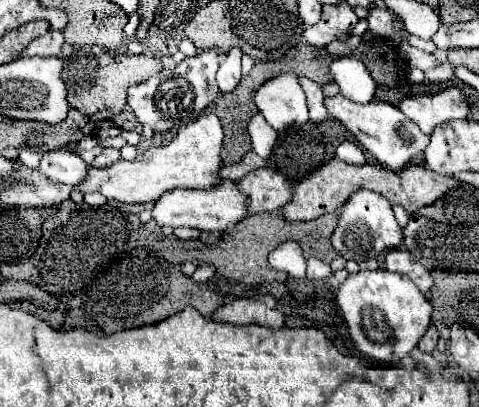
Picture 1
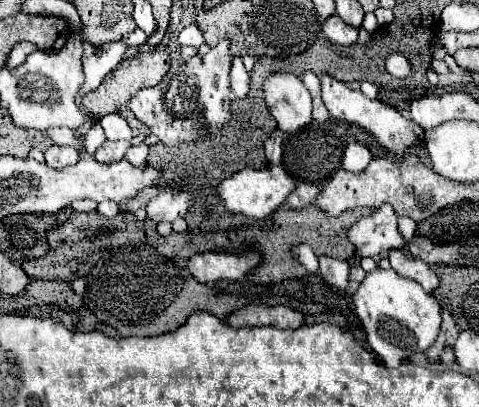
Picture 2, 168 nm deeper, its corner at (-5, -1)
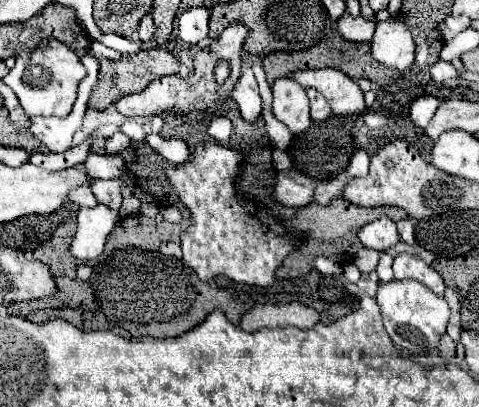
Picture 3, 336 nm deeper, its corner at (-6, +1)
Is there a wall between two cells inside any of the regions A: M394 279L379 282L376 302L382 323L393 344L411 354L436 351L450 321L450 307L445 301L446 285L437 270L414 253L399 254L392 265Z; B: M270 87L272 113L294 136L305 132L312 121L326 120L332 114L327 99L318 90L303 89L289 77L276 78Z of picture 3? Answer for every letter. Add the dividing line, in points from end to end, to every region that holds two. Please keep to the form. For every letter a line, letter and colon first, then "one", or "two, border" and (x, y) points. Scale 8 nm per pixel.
A: two, border (394, 279), (416, 279), (443, 297)
B: two, border (306, 89), (309, 116), (312, 120)

